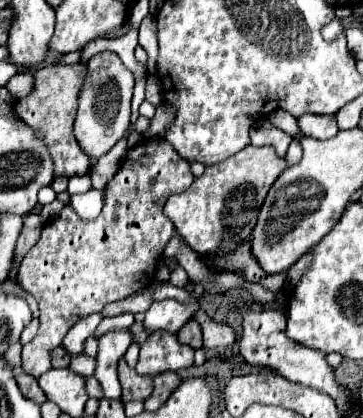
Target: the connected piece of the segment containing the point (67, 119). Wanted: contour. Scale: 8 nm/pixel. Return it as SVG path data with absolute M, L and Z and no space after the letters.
M54 64L46 66L36 72L36 84L34 90L16 102L18 116L32 128L40 130L44 134L44 140L48 144L50 156L54 160L54 172L56 176L74 176L74 174L86 174L90 160L82 152L80 144L74 138L72 126L74 116L78 110L78 92L82 90L82 80L86 78L86 64Z

